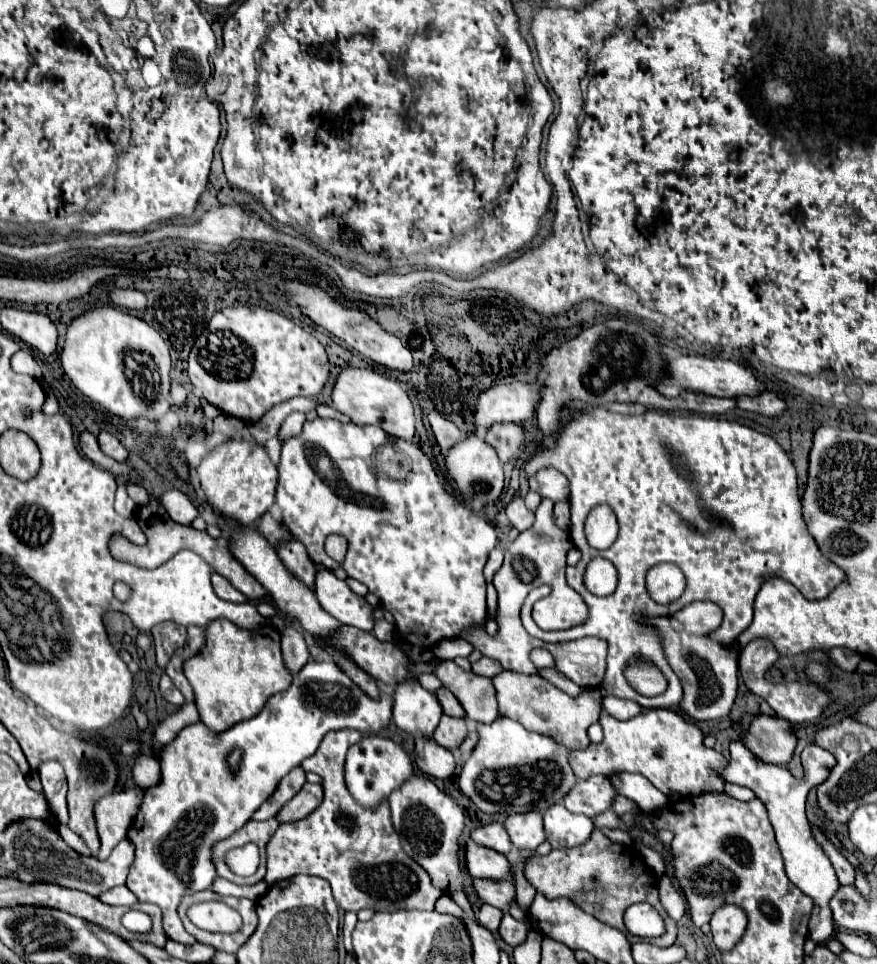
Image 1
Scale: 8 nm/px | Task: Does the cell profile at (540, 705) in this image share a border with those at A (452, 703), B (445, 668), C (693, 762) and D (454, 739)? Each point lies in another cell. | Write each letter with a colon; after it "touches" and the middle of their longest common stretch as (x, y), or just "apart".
A: apart
B: touches (496, 696)
C: touches (581, 749)
D: apart

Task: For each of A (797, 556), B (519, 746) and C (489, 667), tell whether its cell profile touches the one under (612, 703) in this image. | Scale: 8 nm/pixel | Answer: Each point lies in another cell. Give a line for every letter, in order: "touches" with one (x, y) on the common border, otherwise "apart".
A: touches (626, 699)
B: apart
C: apart

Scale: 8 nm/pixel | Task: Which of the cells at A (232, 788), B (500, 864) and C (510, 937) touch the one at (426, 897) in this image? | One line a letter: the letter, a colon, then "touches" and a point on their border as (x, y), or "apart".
A: touches (326, 734)
B: apart
C: apart

